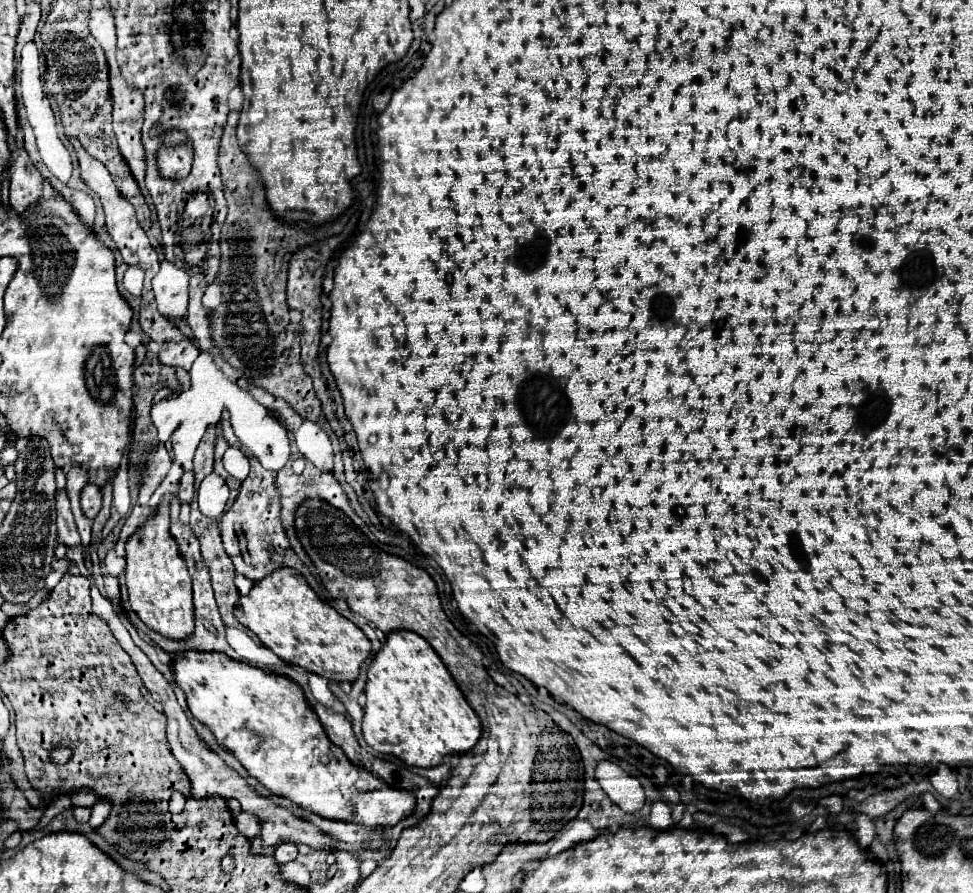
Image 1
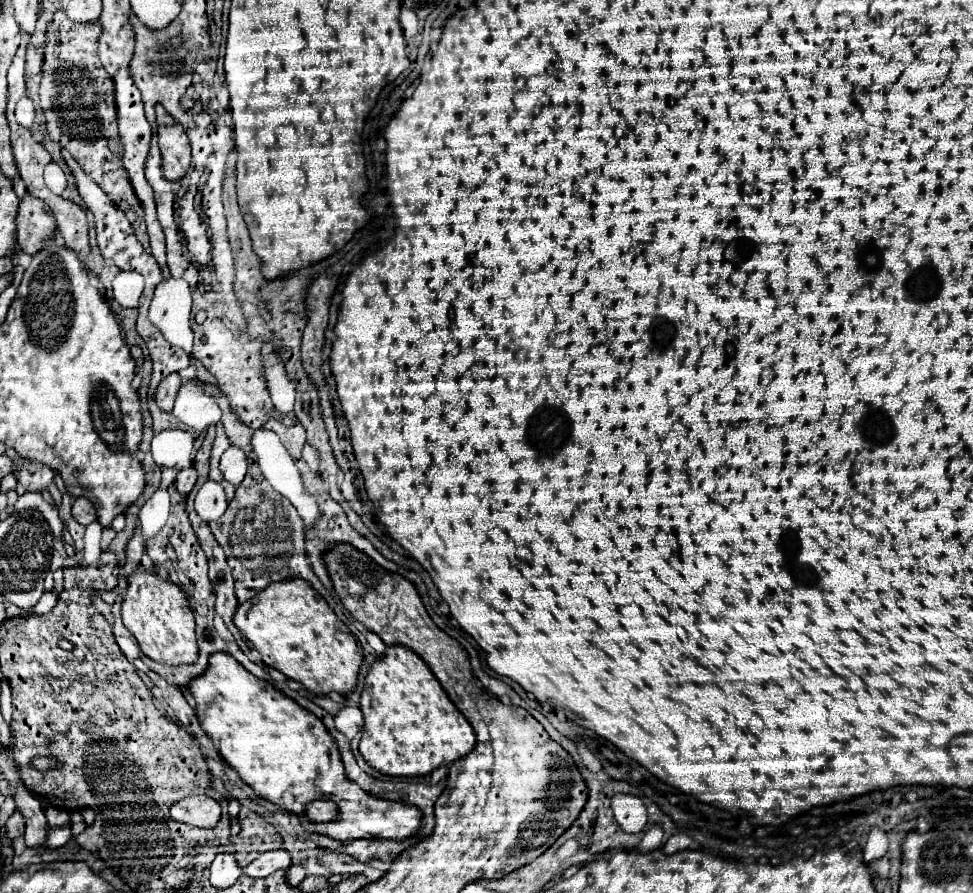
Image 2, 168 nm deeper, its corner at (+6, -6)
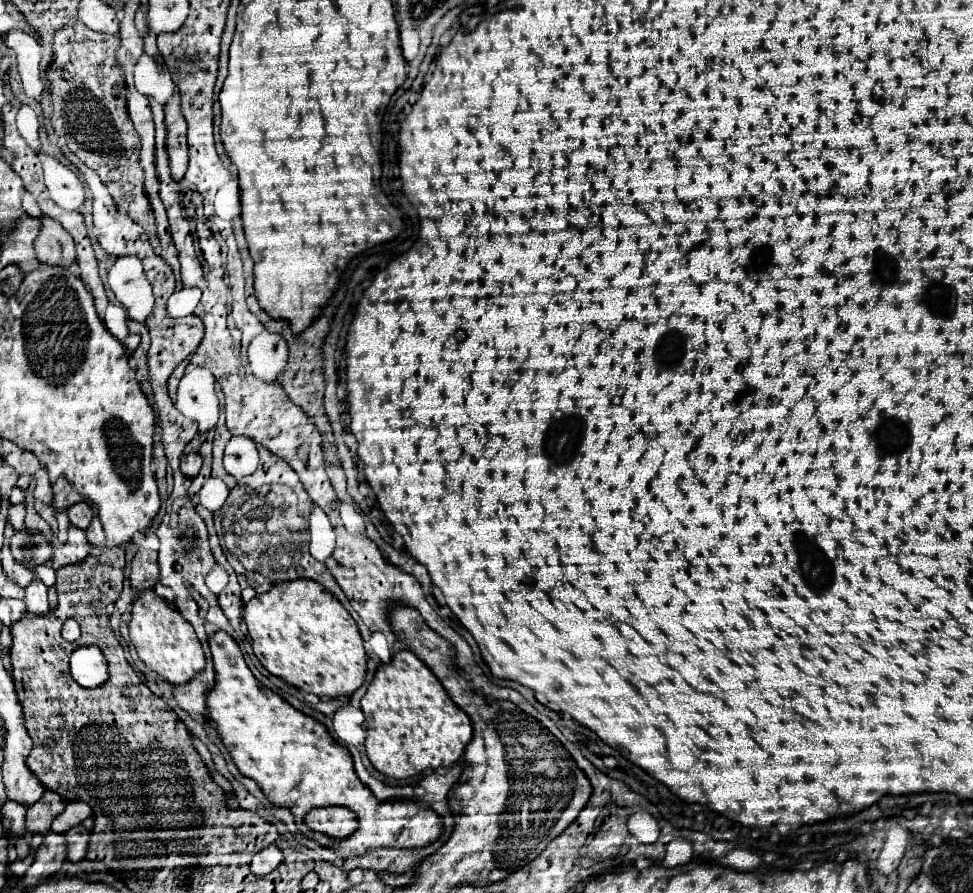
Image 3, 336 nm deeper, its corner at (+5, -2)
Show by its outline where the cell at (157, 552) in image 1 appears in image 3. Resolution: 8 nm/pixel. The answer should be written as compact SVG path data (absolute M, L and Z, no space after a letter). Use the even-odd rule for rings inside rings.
M143 591L133 603L129 631L139 659L163 681L171 685L185 685L205 669L205 655L193 627L155 591Z

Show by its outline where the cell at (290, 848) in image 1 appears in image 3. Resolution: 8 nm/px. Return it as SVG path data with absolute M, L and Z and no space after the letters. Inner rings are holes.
M267 845L265 849L261 849L259 853L253 855L251 871L253 871L255 875L267 875L267 873L271 873L281 861L283 861L283 853L281 853L275 845Z

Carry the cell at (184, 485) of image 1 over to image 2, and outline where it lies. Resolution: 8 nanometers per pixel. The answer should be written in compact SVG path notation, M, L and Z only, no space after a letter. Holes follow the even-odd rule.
M194 467L182 469L182 471L178 473L178 477L176 477L176 489L178 489L182 495L188 495L188 493L192 491L196 479L198 479L198 473L196 473Z

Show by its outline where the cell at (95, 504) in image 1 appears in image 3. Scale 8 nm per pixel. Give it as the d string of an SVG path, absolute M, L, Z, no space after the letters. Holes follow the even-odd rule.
M77 503L77 505L73 505L73 507L67 509L67 515L69 515L69 521L71 521L73 527L87 529L87 525L93 519L93 509L87 503Z

